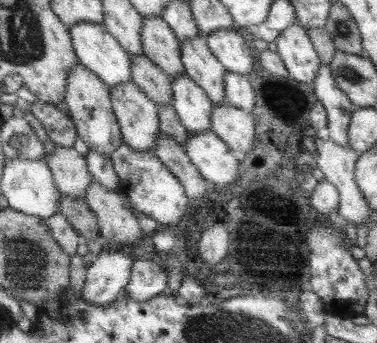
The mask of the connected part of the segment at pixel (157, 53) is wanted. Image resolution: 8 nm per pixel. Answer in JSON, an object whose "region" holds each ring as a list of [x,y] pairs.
{"region":[[[145,17],[142,41],[145,55],[158,64],[171,78],[186,73],[182,61],[182,42],[163,17]]]}

